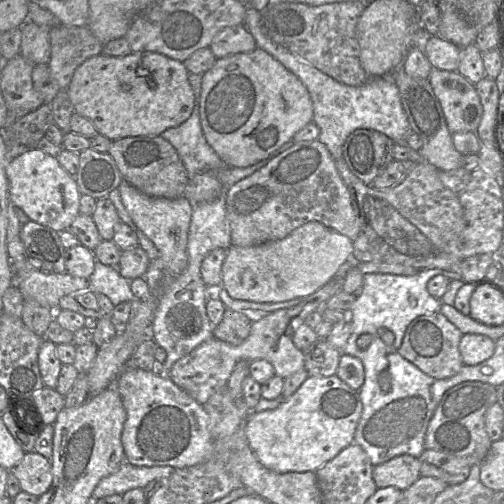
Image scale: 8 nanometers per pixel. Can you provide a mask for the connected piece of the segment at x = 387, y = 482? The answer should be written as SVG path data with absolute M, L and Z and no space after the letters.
M400 455L374 466L373 480L377 489L395 487L404 491L421 477L420 466L418 458Z

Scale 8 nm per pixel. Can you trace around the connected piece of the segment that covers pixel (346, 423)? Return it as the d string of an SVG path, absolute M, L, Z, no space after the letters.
M335 375L308 376L297 391L276 409L251 412L246 423L248 445L259 462L276 473L316 472L344 448L354 443L354 435L362 413L362 402L357 390Z

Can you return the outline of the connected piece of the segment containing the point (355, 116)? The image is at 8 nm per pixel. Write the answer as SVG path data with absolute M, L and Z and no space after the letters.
M250 5L246 7L242 25L253 35L257 47L268 52L304 83L313 103L313 123L320 128L318 140L327 147L335 160L343 157L346 139L357 129L375 130L388 136L395 144L408 146L405 133L411 126L401 103L399 89L389 76L371 77L361 86L342 84L273 42L264 30L262 13Z

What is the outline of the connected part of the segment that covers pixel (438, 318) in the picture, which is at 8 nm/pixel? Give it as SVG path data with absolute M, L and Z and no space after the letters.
M440 312L421 315L408 325L398 352L426 375L435 379L448 379L456 375L464 365L459 351L462 335Z

